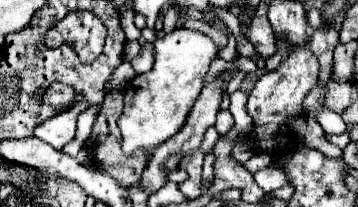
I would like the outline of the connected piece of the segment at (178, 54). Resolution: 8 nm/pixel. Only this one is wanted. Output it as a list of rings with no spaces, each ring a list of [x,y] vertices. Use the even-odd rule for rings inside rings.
[[[182,27],[174,29],[162,39],[156,39],[152,45],[156,59],[152,71],[134,77],[124,91],[124,111],[118,119],[124,155],[132,155],[138,149],[150,153],[182,129],[190,109],[194,107],[194,101],[204,87],[204,77],[210,69],[210,63],[218,53],[210,37]]]

